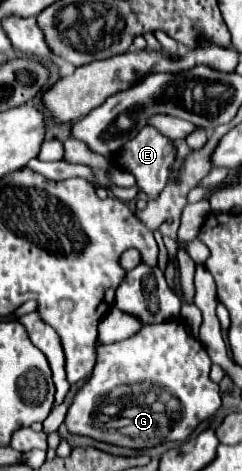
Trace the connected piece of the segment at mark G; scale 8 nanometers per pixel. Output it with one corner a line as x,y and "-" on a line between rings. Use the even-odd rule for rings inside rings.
180,319
146,325
126,341
98,347
98,361
90,379
76,391
64,425
72,435
86,435
126,449
152,449
162,443
186,441
190,433
220,409
218,385
208,379
210,357
202,343
188,337

